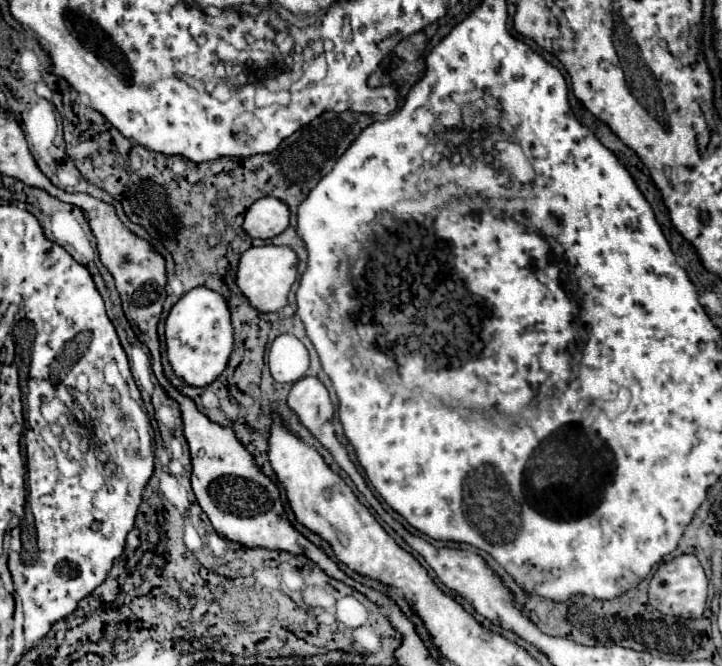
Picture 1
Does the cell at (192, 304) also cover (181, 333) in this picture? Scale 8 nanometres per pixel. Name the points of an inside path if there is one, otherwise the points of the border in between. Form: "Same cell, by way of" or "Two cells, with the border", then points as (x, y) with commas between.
Same cell, by way of (192, 321)

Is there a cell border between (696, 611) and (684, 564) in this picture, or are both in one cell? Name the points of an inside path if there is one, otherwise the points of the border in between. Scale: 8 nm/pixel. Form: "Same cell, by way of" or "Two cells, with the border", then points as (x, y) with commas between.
Same cell, by way of (697, 586)

